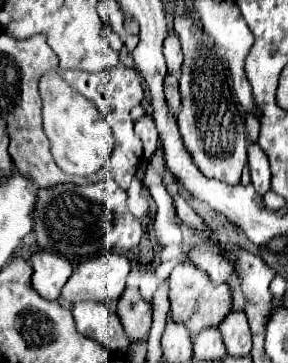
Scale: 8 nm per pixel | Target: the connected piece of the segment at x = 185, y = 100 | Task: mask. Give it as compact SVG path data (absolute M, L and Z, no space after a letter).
M175 17L173 29L181 39L181 49L185 55L179 79L181 113L177 119L183 145L205 177L219 179L227 185L239 185L241 171L247 163L245 121L231 97L223 61L215 51L213 39L191 17Z

